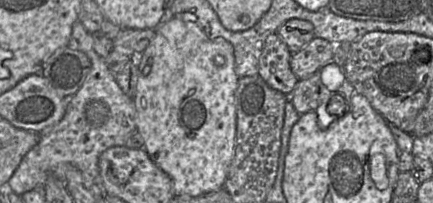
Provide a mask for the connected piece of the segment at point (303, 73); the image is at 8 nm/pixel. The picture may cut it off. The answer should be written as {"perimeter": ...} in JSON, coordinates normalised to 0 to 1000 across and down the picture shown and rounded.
{"perimeter":[[[727,177],[691,256],[674,266],[670,330],[693,394],[721,369],[737,335],[758,320],[758,305],[767,291],[769,217]]]}

